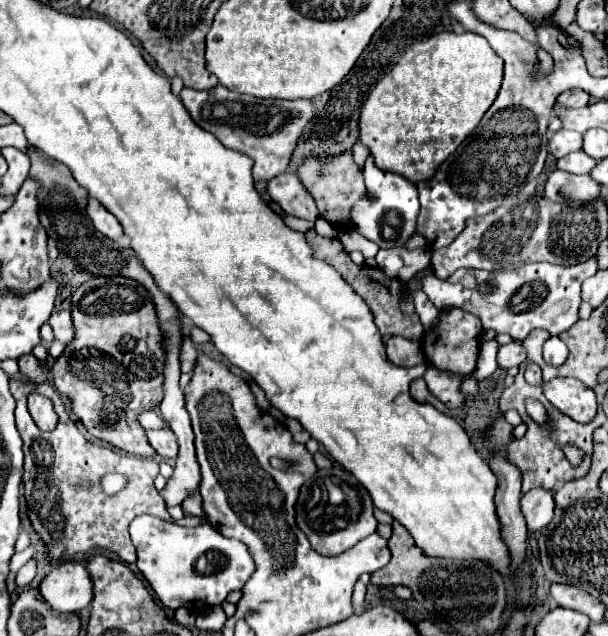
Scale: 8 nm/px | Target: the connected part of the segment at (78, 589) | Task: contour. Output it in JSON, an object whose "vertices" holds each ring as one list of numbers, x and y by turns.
{"vertices":[[59,562,39,582,39,594,57,612,81,612,89,606,93,592,83,562]]}

